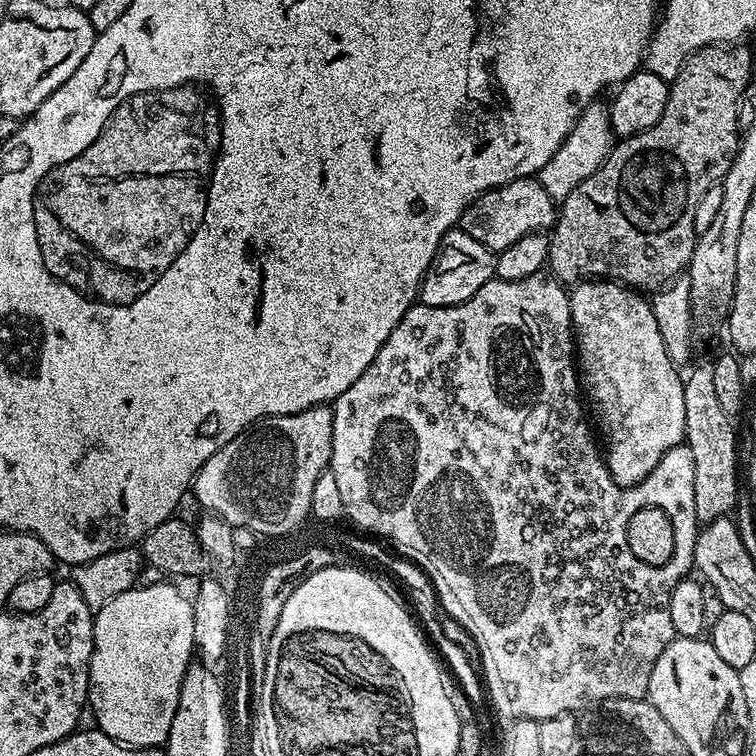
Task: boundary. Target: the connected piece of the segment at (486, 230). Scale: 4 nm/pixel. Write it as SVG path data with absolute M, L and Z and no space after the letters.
M527 176L521 180L511 180L501 188L490 188L483 192L477 200L462 214L459 227L474 242L482 242L493 254L506 250L506 246L514 246L518 238L526 238L531 232L544 232L556 223L558 204L542 190L539 179Z

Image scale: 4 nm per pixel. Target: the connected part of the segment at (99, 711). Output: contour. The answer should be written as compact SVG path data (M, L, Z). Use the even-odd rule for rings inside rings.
M164 582L168 584L148 584L145 588L141 586L135 586L126 590L122 594L118 594L117 597L111 598L104 606L94 612L94 619L92 621L92 657L90 658L90 666L88 667L88 704L90 705L90 712L96 715L96 720L94 720L95 727L99 728L100 731L104 732L112 740L118 741L120 744L125 744L132 748L155 748L161 747L168 739L168 734L170 730L170 722L174 722L174 714L178 710L178 694L182 694L182 682L186 678L186 670L189 664L193 663L194 660L194 649L196 648L195 636L194 636L194 608L193 601L191 599L183 596L178 589L175 588L175 583Z

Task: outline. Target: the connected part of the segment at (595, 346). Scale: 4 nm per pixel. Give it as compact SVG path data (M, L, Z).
M589 278L571 289L568 301L572 311L578 364L582 369L582 392L587 399L589 396L596 403L594 424L602 440L604 435L602 448L606 453L610 474L618 486L629 488L642 482L642 478L646 478L646 474L650 474L650 470L662 462L666 450L684 443L684 380L676 373L679 372L677 365L667 356L651 303L639 291L625 288L615 280Z

